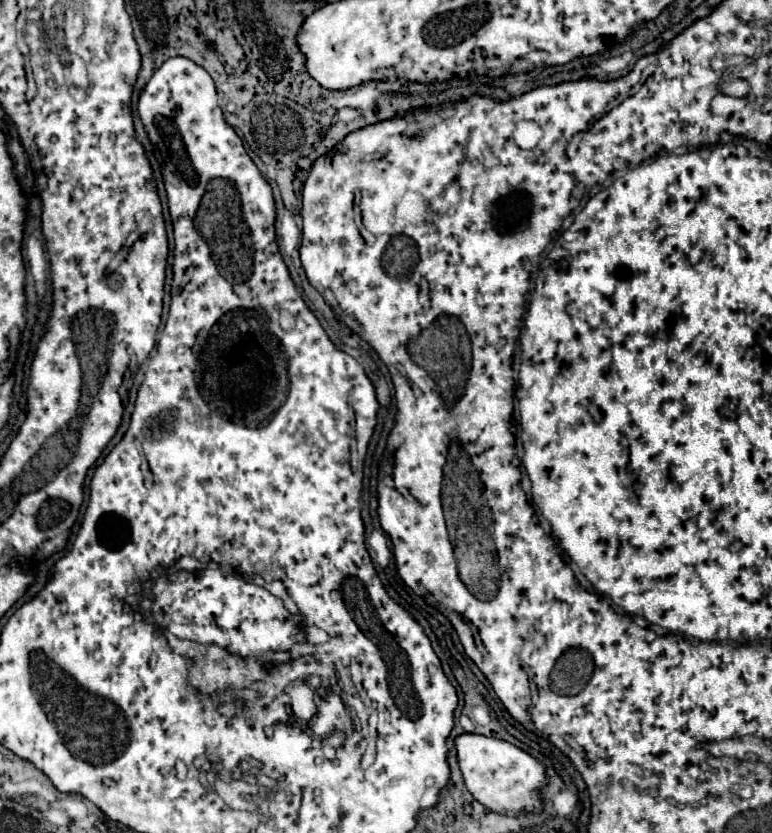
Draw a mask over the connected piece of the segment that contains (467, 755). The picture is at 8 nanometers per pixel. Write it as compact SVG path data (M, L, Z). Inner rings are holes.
M469 732L455 738L455 748L465 786L483 806L503 814L517 814L521 810L537 812L541 808L539 790L545 784L547 774L543 764L539 764L533 756L505 740Z

